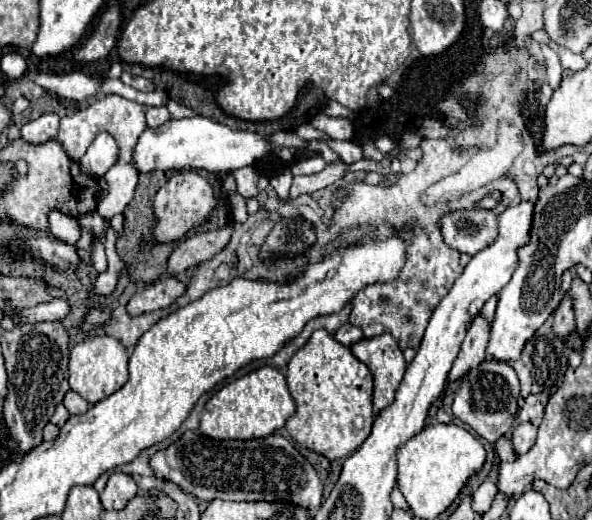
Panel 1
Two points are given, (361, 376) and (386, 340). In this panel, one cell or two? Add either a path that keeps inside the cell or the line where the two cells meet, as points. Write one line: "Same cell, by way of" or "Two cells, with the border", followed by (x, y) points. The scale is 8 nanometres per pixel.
Two cells, with the border (349, 347), (351, 353), (361, 363), (364, 363), (373, 374), (373, 411), (376, 416)

